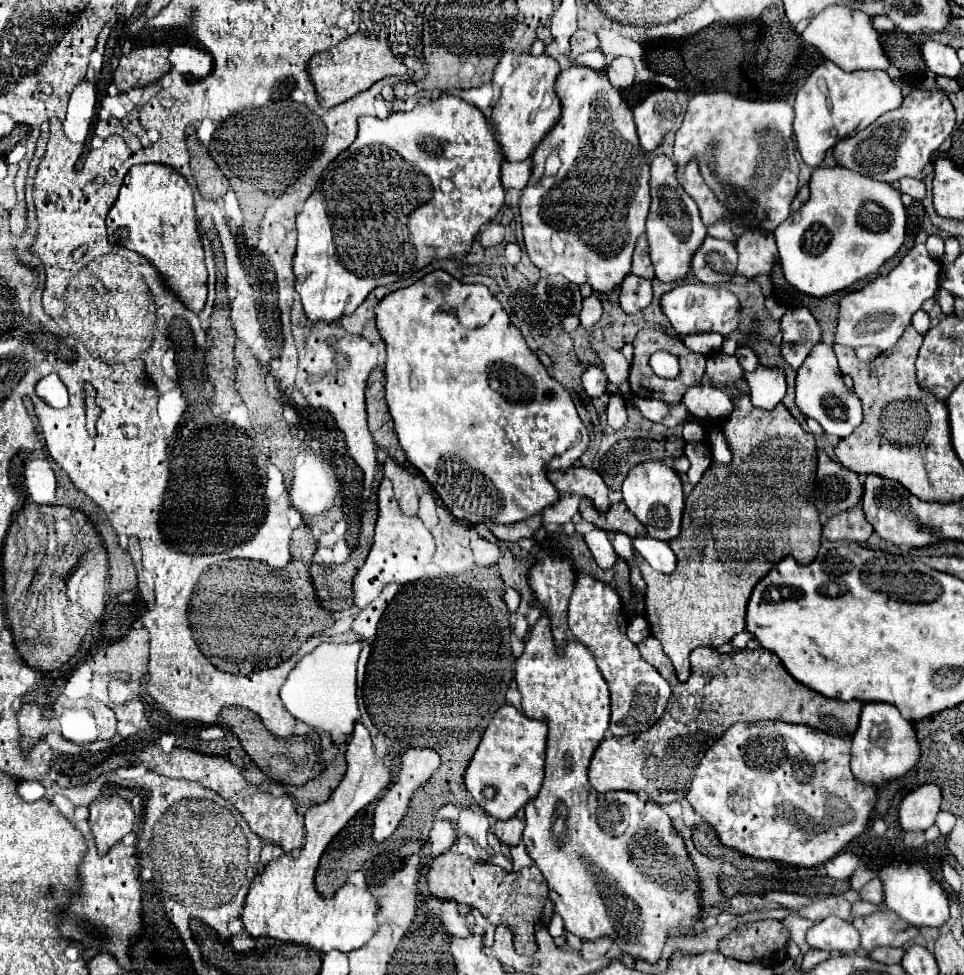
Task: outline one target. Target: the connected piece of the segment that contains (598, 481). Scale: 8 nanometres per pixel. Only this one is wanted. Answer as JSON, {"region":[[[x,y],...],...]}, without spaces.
{"region":[[[579,466],[579,468],[569,468],[567,472],[549,472],[549,480],[561,494],[587,496],[593,500],[599,512],[609,510],[609,498],[607,498],[609,488],[595,470]]]}

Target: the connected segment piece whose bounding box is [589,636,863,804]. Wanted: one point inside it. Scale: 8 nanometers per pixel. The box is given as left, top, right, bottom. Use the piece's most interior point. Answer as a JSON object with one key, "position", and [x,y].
{"position":[723,689]}

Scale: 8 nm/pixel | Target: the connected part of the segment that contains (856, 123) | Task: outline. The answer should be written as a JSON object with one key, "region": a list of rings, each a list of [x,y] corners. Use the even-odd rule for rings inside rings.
{"region":[[[829,60],[817,66],[815,72],[799,88],[795,100],[793,132],[803,162],[813,168],[819,166],[829,148],[859,128],[867,128],[885,112],[899,108],[901,100],[901,88],[883,70],[845,72]]]}

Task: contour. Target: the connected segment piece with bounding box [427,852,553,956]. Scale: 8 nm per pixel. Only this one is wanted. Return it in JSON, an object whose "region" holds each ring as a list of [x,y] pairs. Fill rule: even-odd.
{"region":[[[445,852],[433,858],[431,870],[427,874],[429,892],[439,898],[467,902],[469,906],[477,908],[489,924],[505,924],[511,926],[515,932],[515,948],[519,954],[531,956],[537,950],[535,944],[535,930],[545,928],[553,916],[553,904],[547,896],[545,878],[539,874],[535,866],[523,868],[517,872],[505,872],[499,866],[487,862],[475,862],[467,854]]]}

